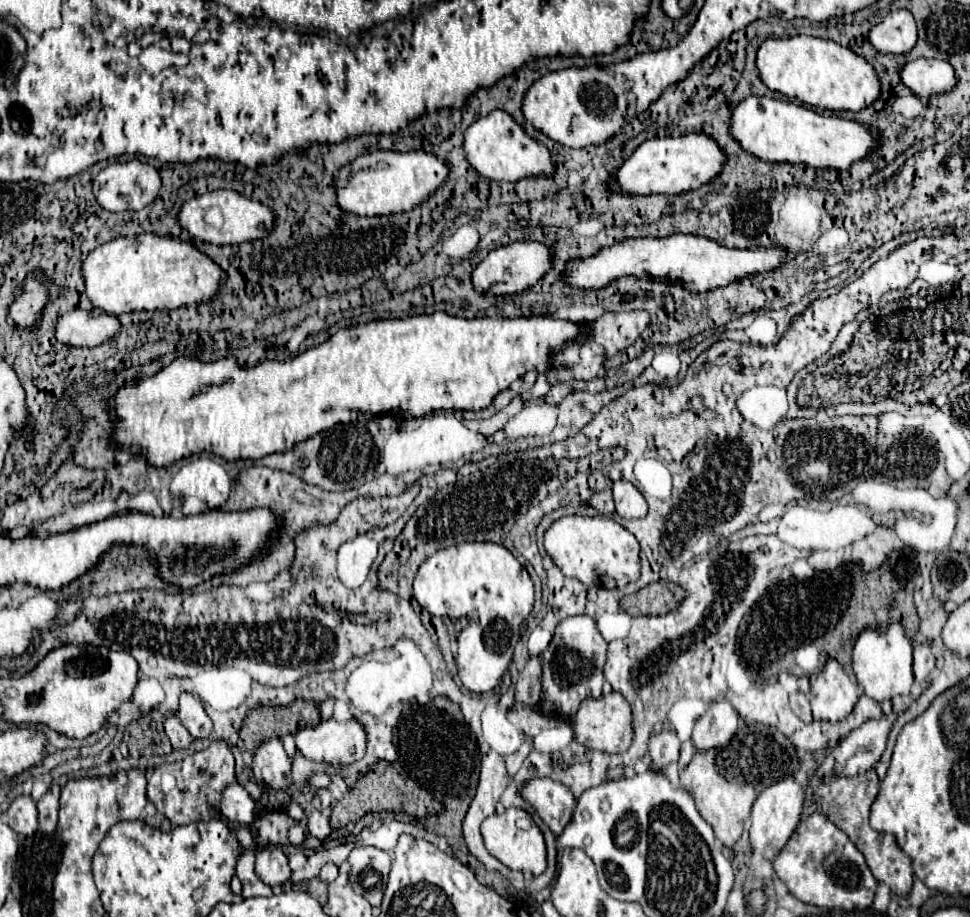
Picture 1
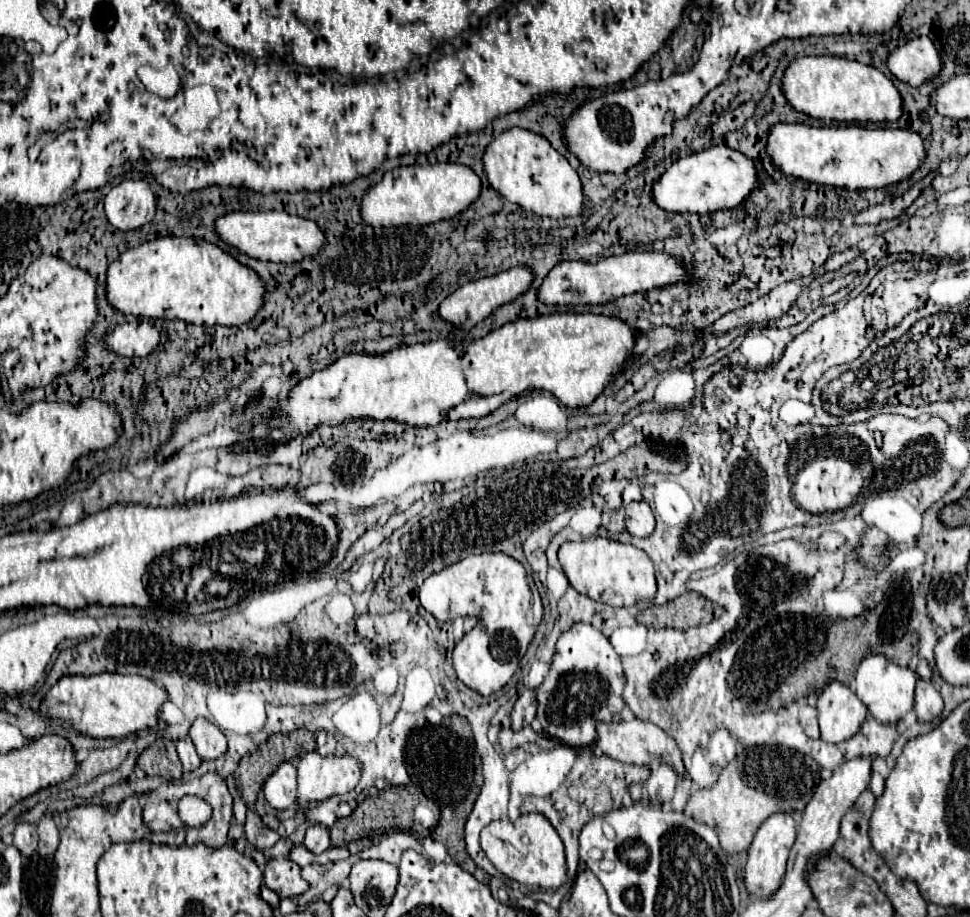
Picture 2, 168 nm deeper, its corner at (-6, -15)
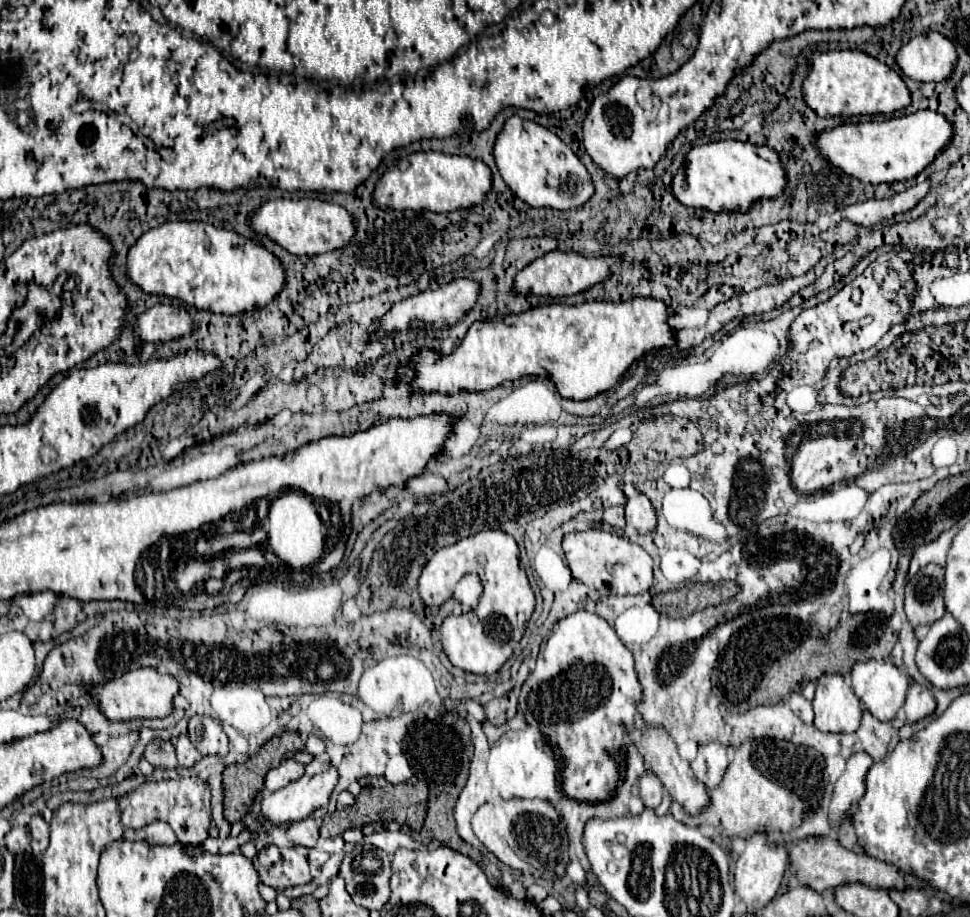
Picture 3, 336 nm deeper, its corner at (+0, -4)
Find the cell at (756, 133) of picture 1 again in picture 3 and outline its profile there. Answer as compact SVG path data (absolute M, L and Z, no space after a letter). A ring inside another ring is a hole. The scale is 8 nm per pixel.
M919 110L915 114L887 118L883 122L839 124L831 130L817 134L815 144L821 158L831 162L845 174L869 184L889 184L915 178L947 146L951 136L951 124L947 124L941 114L931 110Z

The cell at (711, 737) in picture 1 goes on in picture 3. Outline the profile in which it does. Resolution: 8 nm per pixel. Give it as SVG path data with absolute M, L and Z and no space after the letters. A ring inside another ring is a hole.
M719 742L701 744L697 758L691 762L697 780L701 780L707 788L715 788L721 782L727 766L729 766L727 748Z

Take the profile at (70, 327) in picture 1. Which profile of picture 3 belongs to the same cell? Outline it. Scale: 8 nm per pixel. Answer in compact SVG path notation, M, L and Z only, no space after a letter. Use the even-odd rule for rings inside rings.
M155 304L137 316L137 326L133 330L137 340L159 344L169 342L173 338L189 336L193 328L193 320L189 312L181 306Z

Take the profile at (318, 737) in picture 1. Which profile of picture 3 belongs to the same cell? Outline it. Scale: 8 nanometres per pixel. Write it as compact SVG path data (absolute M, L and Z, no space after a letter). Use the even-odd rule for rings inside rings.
M313 758L309 764L305 764L305 772L299 780L291 782L289 786L285 786L277 792L271 792L269 796L263 798L261 812L275 826L279 826L283 822L299 822L305 816L309 816L313 810L317 810L321 806L327 806L327 800L329 800L335 784L337 784L337 780L339 780L339 774L337 774L337 770L333 768L331 762L323 762L323 760Z

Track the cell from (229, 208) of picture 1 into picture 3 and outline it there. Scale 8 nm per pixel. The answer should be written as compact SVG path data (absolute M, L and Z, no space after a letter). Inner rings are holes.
M313 198L269 200L249 216L249 222L255 234L267 236L269 240L283 246L287 252L295 256L317 256L317 254L325 254L329 250L341 248L343 244L347 244L347 240L351 240L351 232L355 232L351 216L347 214L345 208L317 198L315 200Z

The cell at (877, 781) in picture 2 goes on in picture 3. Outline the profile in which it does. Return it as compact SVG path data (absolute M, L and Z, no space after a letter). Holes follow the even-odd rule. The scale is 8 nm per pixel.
M859 752L847 760L847 768L839 776L833 790L833 800L829 804L829 824L833 832L839 826L843 814L849 812L851 802L859 800L865 794L865 776L871 766L873 760L865 752Z

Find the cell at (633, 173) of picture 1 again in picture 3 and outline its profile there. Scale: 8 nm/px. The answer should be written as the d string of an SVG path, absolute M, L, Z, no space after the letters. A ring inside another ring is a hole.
M719 140L703 146L693 146L687 152L687 164L675 172L671 190L675 198L685 206L707 208L711 212L745 212L753 200L779 196L779 192L783 192L783 184L783 166L775 150L767 146L745 144L739 140Z

